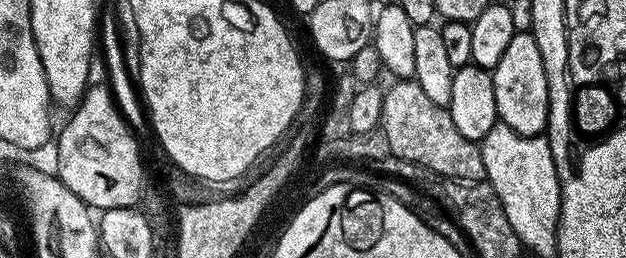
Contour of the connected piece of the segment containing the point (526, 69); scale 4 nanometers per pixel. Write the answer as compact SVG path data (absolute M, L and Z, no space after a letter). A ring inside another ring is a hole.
M530 31L516 33L491 74L497 118L522 136L542 135L548 125L549 87L537 40Z

